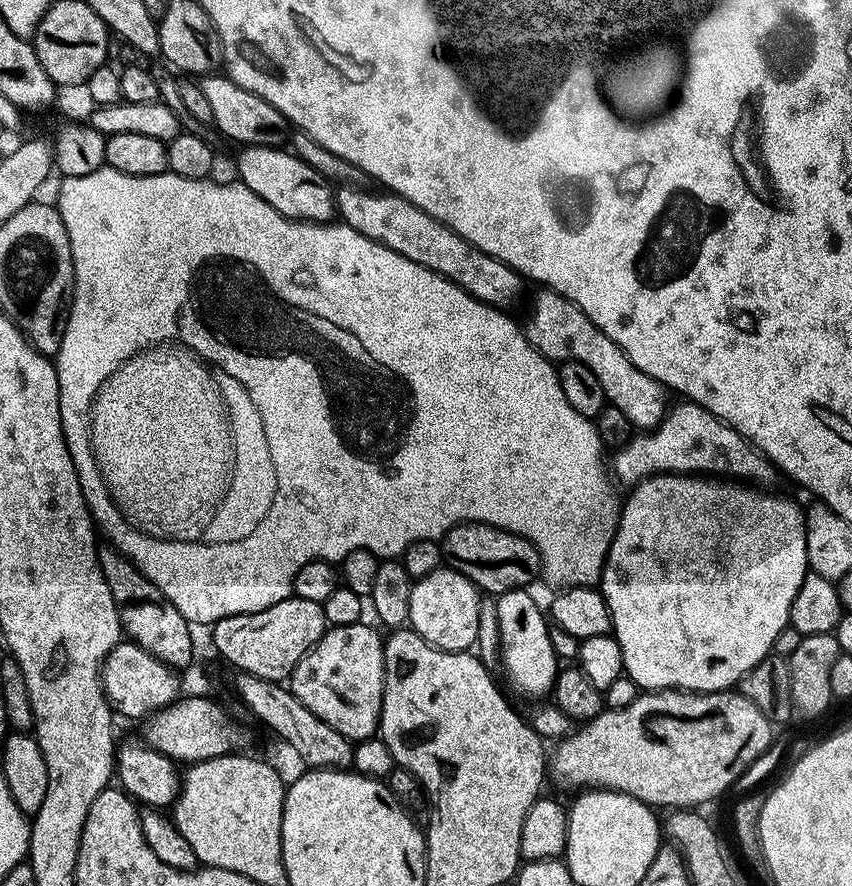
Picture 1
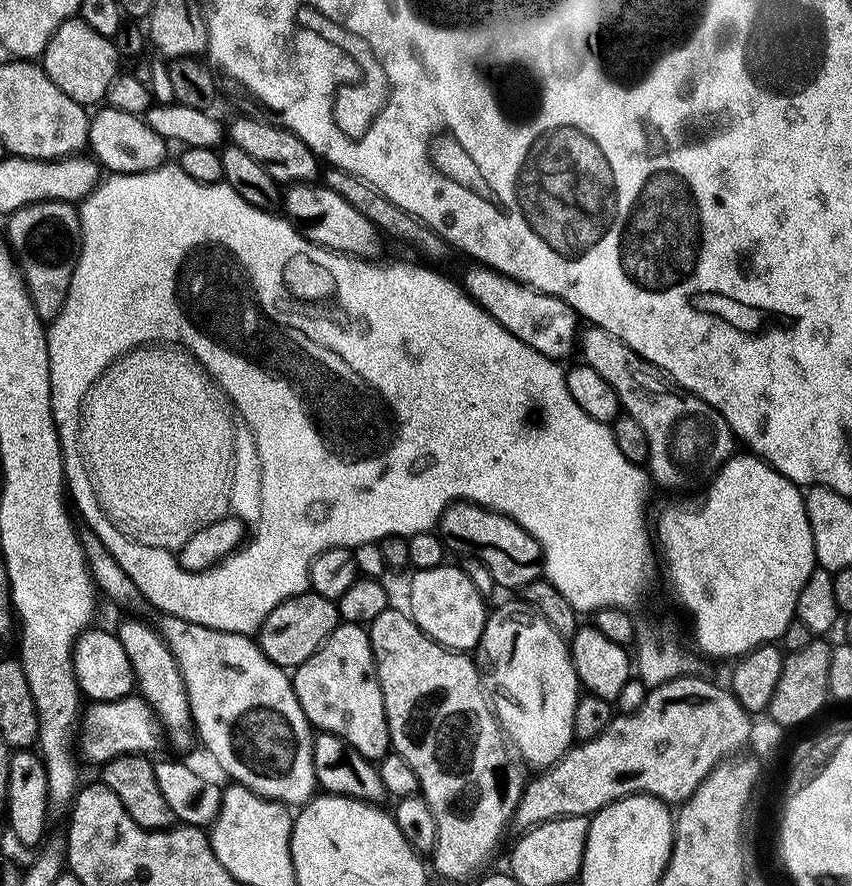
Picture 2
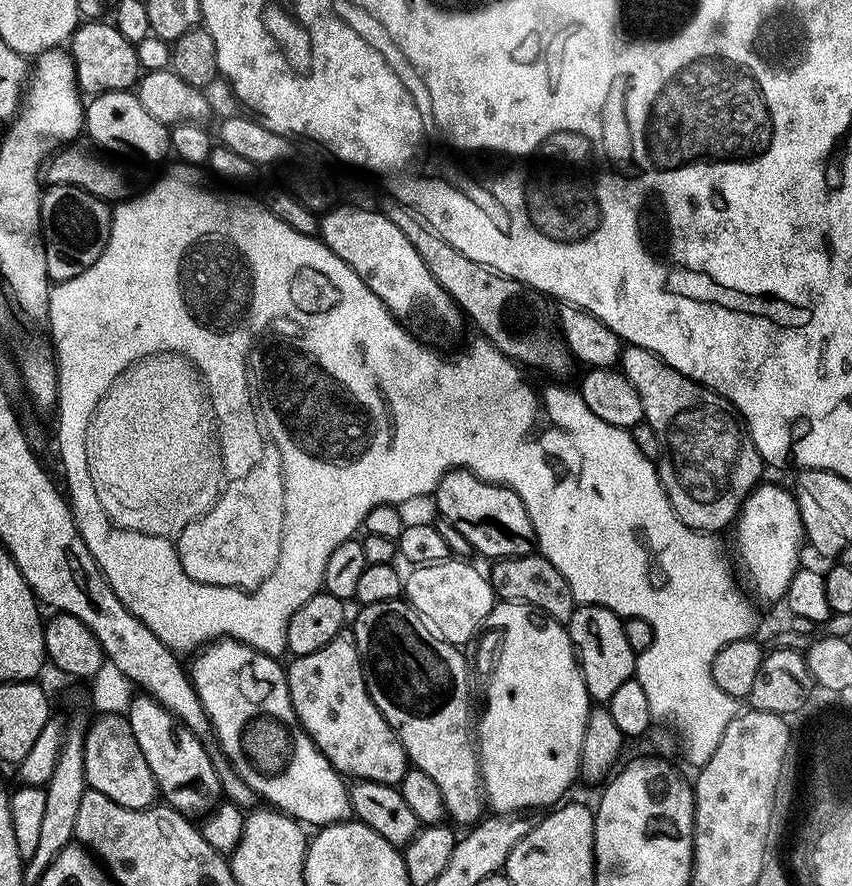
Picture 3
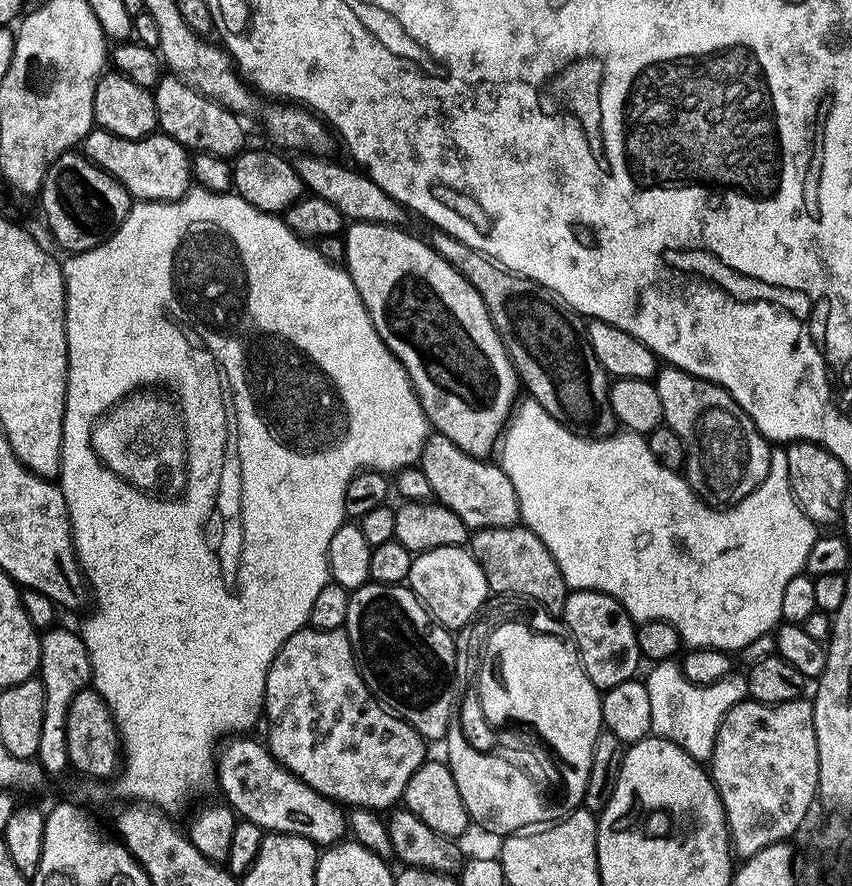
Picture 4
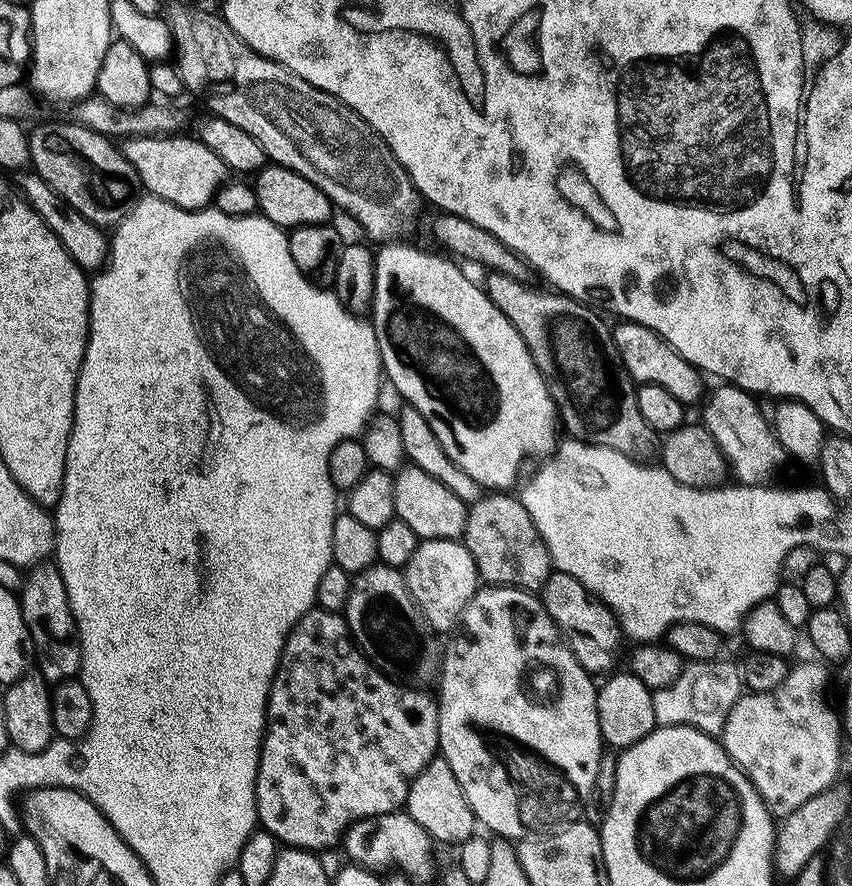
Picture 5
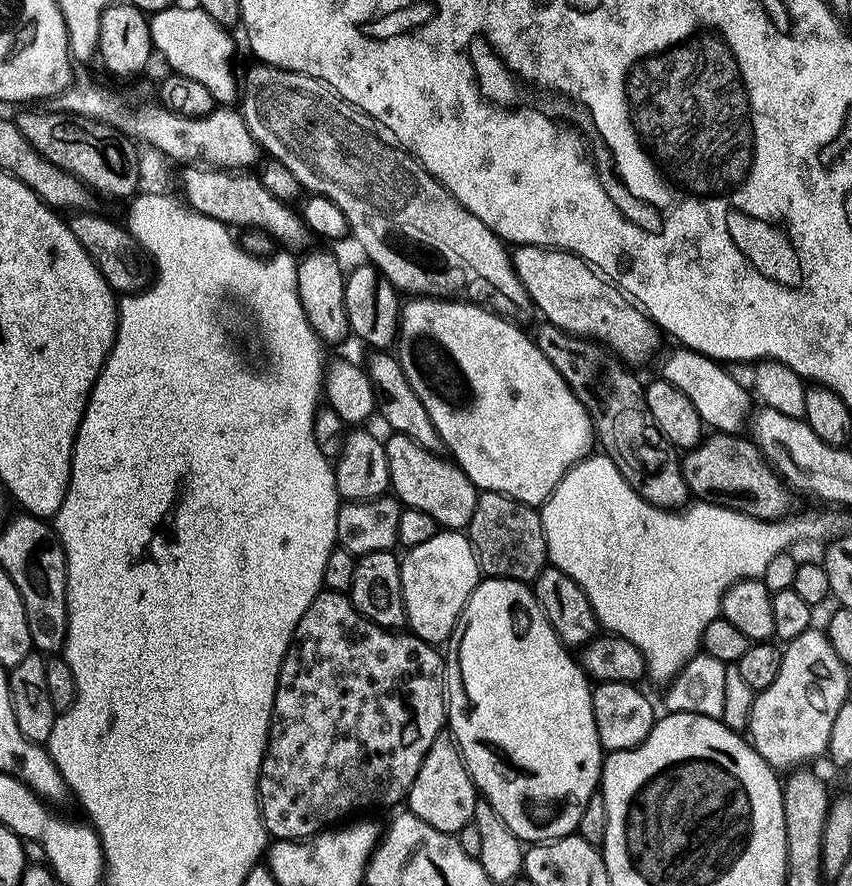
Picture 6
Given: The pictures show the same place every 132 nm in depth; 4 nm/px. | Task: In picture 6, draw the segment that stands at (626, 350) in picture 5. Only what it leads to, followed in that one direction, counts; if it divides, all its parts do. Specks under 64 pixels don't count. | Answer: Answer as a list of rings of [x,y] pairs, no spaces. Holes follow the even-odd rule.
[[[683,346],[673,347],[673,352],[664,360],[659,375],[666,382],[670,382],[670,386],[674,386],[678,390],[682,390],[682,394],[686,394],[686,398],[690,398],[690,406],[694,406],[694,410],[700,415],[701,425],[710,427],[709,429],[724,433],[739,433],[740,427],[745,427],[746,421],[750,416],[750,408],[748,412],[748,396],[750,400],[749,389],[738,386],[738,382],[734,382],[734,378],[730,378],[727,367],[719,360],[711,360],[709,356],[703,356],[700,352],[696,352],[692,348]]]

